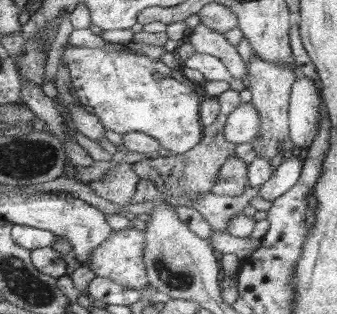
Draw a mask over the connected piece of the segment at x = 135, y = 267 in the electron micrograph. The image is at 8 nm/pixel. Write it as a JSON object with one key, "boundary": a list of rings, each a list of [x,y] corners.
{"boundary":[[[129,227],[123,230],[113,231],[108,241],[98,246],[92,252],[92,257],[82,264],[92,267],[93,272],[100,278],[110,278],[120,284],[124,289],[141,290],[143,286],[150,284],[148,267],[145,262],[145,247],[148,242],[148,232],[145,229]]]}

